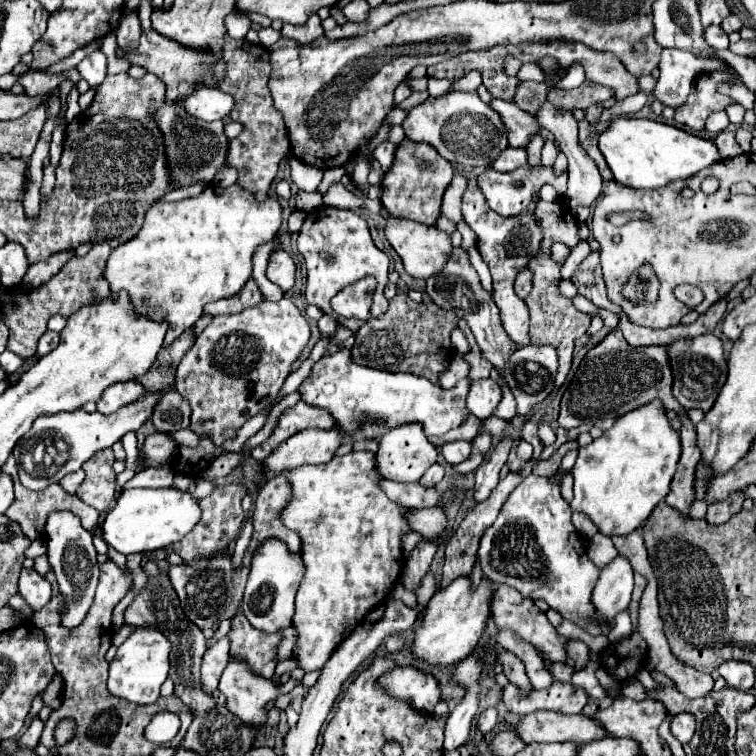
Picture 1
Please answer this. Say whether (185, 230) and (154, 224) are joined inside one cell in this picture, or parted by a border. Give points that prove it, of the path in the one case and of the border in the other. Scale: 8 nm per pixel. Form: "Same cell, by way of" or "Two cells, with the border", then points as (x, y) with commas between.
Same cell, by way of (169, 230)

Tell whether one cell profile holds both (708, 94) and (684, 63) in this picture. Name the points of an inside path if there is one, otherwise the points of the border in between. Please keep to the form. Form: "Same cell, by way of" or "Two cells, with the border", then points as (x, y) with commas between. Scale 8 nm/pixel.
Two cells, with the border (676, 109), (688, 102), (690, 89), (696, 77), (703, 74), (723, 73), (730, 69)

